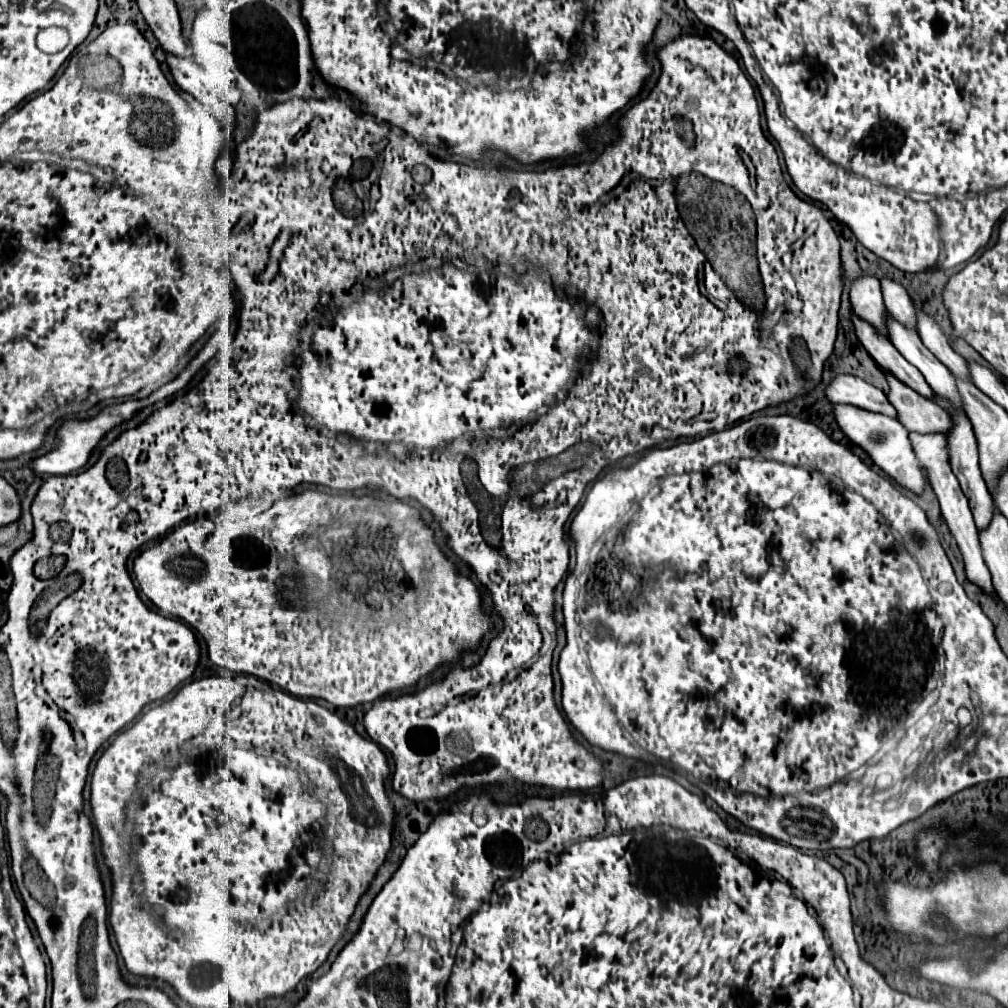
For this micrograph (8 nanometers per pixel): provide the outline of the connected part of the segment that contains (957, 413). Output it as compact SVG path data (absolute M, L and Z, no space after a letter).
M934 395L932 399L936 405L940 405L948 415L950 415L950 421L952 421L952 427L948 431L948 455L950 455L950 465L952 465L952 473L956 475L956 479L960 481L960 487L964 491L964 495L968 497L970 501L970 509L974 513L974 521L976 521L976 527L978 529L984 529L984 525L988 525L988 521L992 519L992 497L990 497L990 491L986 487L986 481L982 477L982 471L980 471L980 465L978 465L978 445L976 445L976 437L974 437L974 431L972 431L972 425L968 421L968 417L950 403L950 399L942 397L942 395Z

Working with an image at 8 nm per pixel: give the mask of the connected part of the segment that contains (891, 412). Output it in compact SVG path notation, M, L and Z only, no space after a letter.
M854 375L834 377L826 389L826 395L832 403L854 405L858 409L866 409L872 413L882 413L892 419L898 419L898 413L892 407L892 403L884 397L884 391L868 385L866 381L862 381L860 377L854 377Z

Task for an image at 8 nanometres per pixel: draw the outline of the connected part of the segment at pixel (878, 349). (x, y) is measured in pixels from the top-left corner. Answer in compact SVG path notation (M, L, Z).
M852 315L852 323L854 323L854 329L856 329L858 341L864 345L864 349L870 353L870 357L878 365L882 365L892 375L896 375L902 383L906 383L908 387L912 387L914 391L918 391L920 395L930 399L932 389L924 381L922 373L918 373L918 369L914 369L914 365L904 361L904 357L896 351L896 347L888 341L888 337L880 335L878 329L874 329L870 323L866 323L864 319L860 319L856 315Z

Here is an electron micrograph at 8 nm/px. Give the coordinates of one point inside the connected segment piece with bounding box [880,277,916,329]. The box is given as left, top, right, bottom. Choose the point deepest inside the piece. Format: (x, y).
(896, 298)

